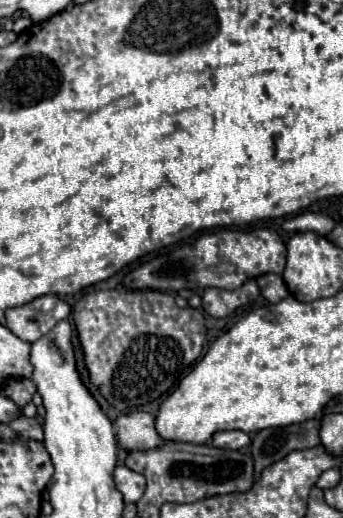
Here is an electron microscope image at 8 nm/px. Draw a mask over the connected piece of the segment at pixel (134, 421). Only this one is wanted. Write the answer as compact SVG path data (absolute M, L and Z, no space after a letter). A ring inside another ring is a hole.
M129 413L119 415L115 421L117 439L127 451L145 451L163 445L165 441L155 429L155 415L151 413Z

